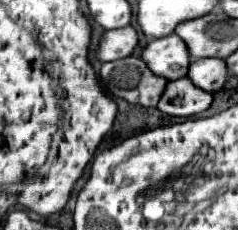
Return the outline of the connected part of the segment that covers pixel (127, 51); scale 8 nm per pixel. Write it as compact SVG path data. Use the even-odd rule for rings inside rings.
M131 25L121 29L111 29L99 37L97 57L101 63L117 61L117 59L129 57L135 47L137 47L137 33Z

